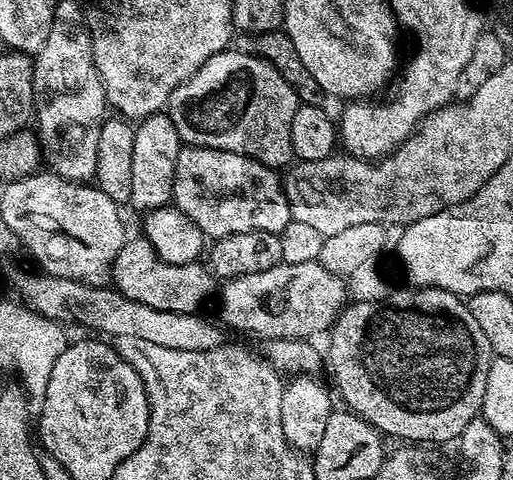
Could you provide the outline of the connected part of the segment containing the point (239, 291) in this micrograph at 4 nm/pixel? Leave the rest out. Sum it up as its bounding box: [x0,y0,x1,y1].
[218,259,348,341]

